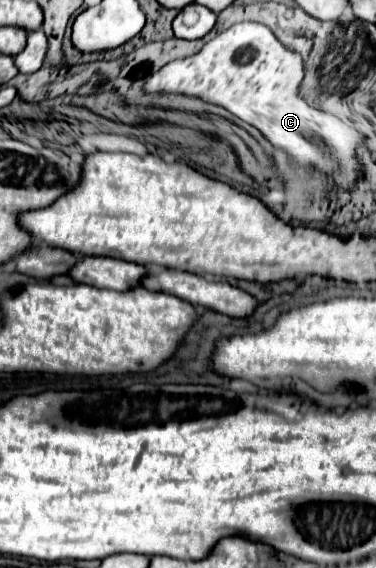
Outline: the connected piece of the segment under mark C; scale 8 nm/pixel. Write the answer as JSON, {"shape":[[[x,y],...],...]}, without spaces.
{"shape":[[[240,22],[228,28],[226,32],[218,34],[214,40],[210,40],[198,54],[184,58],[184,60],[174,60],[166,64],[162,70],[150,74],[146,78],[146,92],[182,92],[190,96],[200,96],[204,100],[222,104],[228,108],[232,114],[238,114],[244,122],[250,122],[258,130],[264,132],[264,136],[278,148],[284,148],[292,158],[294,164],[314,164],[318,170],[324,170],[334,176],[334,182],[338,188],[350,188],[354,180],[360,178],[360,164],[354,158],[354,150],[360,146],[360,138],[356,130],[346,126],[342,120],[338,120],[332,114],[326,114],[318,108],[308,106],[300,94],[298,86],[304,78],[304,68],[302,68],[302,58],[296,52],[290,52],[286,46],[282,46],[276,36],[264,26],[256,22]]]}

